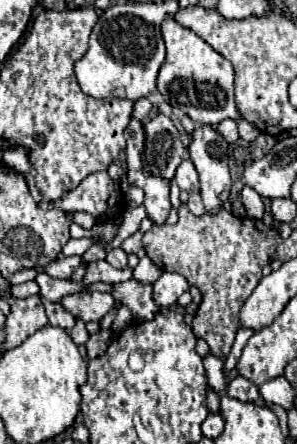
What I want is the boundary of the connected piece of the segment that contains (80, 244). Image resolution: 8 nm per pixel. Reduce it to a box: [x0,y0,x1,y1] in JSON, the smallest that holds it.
[57,238,96,260]

